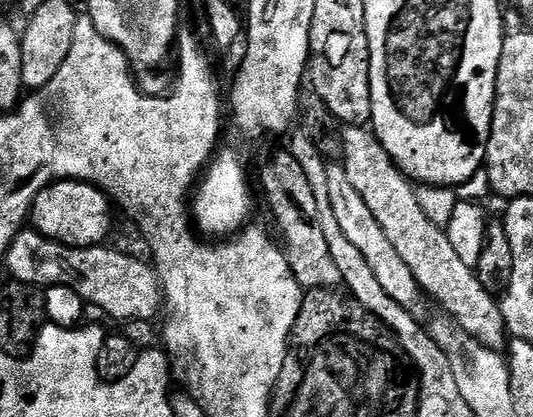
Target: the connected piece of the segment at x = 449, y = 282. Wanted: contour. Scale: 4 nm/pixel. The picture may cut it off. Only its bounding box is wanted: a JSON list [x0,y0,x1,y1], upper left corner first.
[343,127,507,350]

